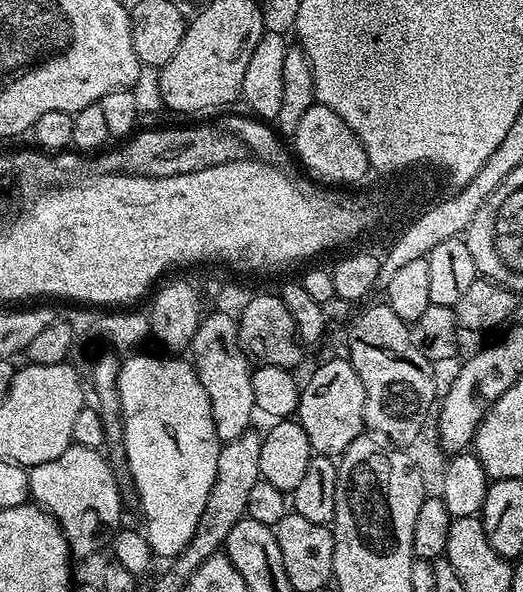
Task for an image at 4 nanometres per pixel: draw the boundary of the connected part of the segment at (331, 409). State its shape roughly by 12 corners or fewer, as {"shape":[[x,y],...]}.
{"shape":[[348,358],[304,380],[295,418],[314,455],[340,457],[366,430]]}

